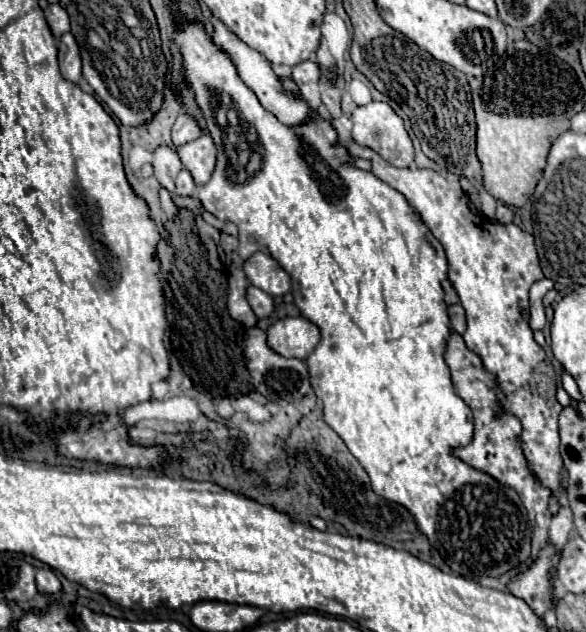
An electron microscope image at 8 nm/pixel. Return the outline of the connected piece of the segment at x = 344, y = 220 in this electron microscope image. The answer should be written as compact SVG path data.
M191 21L177 23L175 25L175 43L181 49L185 83L193 89L195 103L203 111L203 117L207 121L207 129L209 129L209 133L215 141L215 147L217 147L217 167L215 167L215 171L213 171L213 175L207 183L197 185L197 197L203 203L203 207L207 211L211 211L215 217L233 221L239 227L239 257L243 261L249 259L257 251L267 251L277 261L277 265L281 265L281 269L285 269L289 273L291 293L293 293L295 305L299 307L301 315L305 319L313 321L321 331L321 341L309 353L305 363L307 363L307 369L309 369L311 387L313 387L317 399L323 403L325 423L345 441L347 449L353 453L353 457L367 471L373 491L379 497L385 497L385 499L399 503L405 509L409 509L409 513L413 513L413 519L417 521L417 527L421 529L421 533L425 533L429 543L441 553L445 563L457 575L463 575L463 577L481 577L481 575L501 577L507 571L527 563L529 557L531 557L531 537L533 537L533 525L535 523L529 521L529 515L525 513L525 507L521 505L519 495L511 487L501 485L497 479L489 477L487 473L483 473L479 469L473 469L471 465L463 463L459 457L453 455L453 451L457 447L469 445L471 439L473 439L473 413L471 413L469 405L465 405L465 401L455 395L453 383L451 383L451 373L449 373L449 367L445 363L445 345L447 345L447 339L451 335L451 323L449 323L449 315L447 315L445 291L441 287L441 281L447 279L447 257L443 253L443 247L441 247L441 253L437 253L437 249L427 239L427 225L421 221L419 213L409 205L409 201L399 191L395 191L393 187L389 187L387 183L377 179L371 171L363 171L363 169L353 167L351 155L349 155L347 147L339 141L339 135L337 135L331 119L319 115L317 109L309 105L313 115L305 123L295 125L295 127L283 125L271 111L267 111L257 101L253 91L241 81L237 67L233 65L233 59L213 43L211 31L203 23L191 23Z

